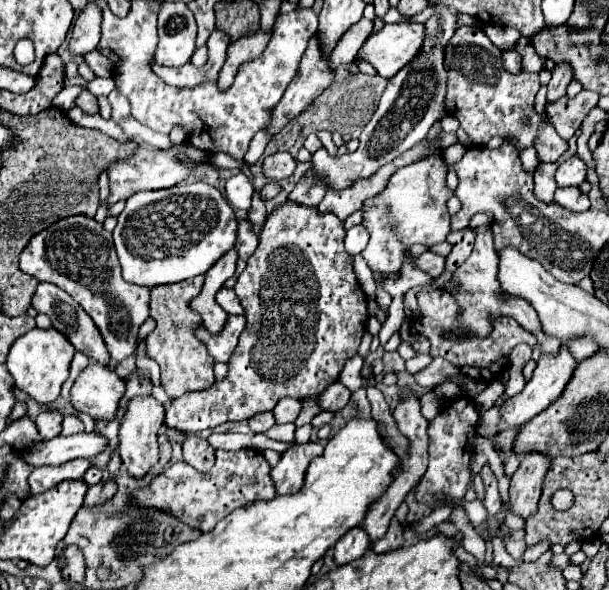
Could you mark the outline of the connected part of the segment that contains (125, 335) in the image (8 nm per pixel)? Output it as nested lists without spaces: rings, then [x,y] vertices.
[[[71,216],[51,224],[23,248],[19,268],[39,282],[51,282],[71,294],[97,324],[113,362],[135,352],[139,326],[149,318],[149,288],[123,280],[111,232],[103,224],[87,216]]]

